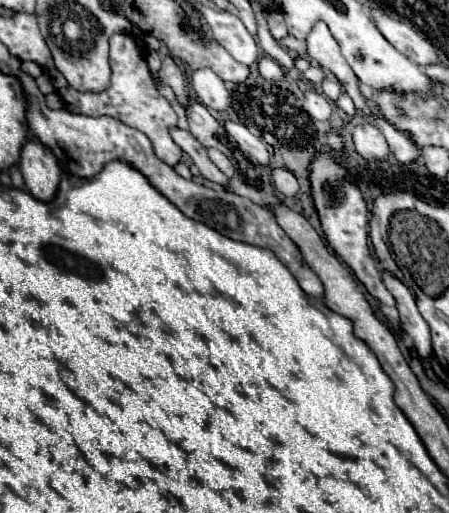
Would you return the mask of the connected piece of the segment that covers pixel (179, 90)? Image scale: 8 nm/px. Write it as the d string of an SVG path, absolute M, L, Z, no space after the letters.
M163 58L163 64L159 68L159 72L151 74L153 80L159 80L161 84L169 86L175 92L175 98L179 102L179 106L187 108L189 106L189 96L187 96L187 86L185 86L185 78L179 70L179 66L173 62L173 58Z

